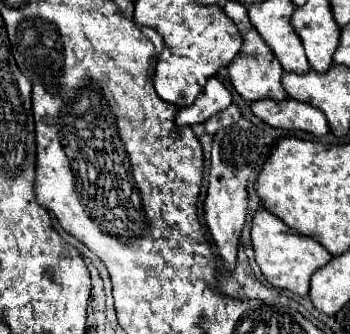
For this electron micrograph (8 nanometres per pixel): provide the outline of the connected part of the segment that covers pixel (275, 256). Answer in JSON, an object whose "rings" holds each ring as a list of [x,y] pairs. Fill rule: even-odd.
{"rings":[[[259,207],[257,213],[253,215],[251,241],[253,241],[255,261],[257,261],[257,265],[261,269],[261,273],[265,275],[265,279],[273,287],[287,289],[287,291],[297,293],[301,297],[305,297],[309,293],[309,279],[311,279],[311,275],[319,267],[323,267],[323,265],[327,265],[331,261],[331,253],[323,245],[319,245],[311,237],[305,237],[305,235],[299,237],[277,215],[269,213],[265,207]]]}

